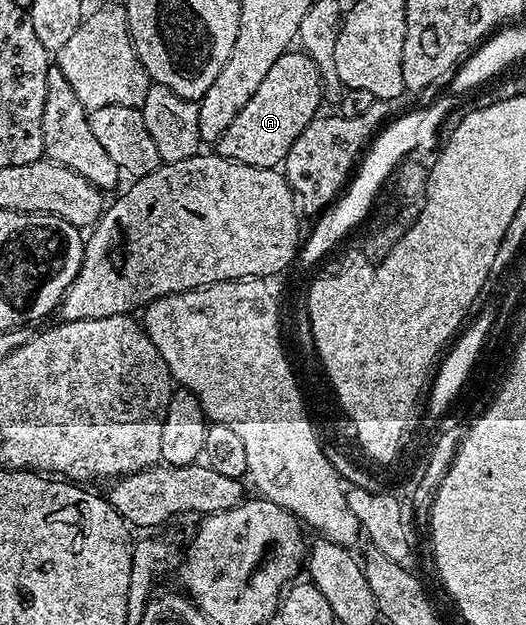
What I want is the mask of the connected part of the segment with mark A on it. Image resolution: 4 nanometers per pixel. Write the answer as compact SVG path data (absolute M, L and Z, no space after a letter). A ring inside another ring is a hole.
M302 50L281 54L281 58L273 62L269 74L265 74L261 86L257 86L257 94L245 102L241 114L233 118L229 130L221 134L217 141L218 155L245 166L279 168L287 159L293 142L297 142L301 130L305 130L305 126L320 115L319 103L322 100L325 100L323 73L314 58Z

